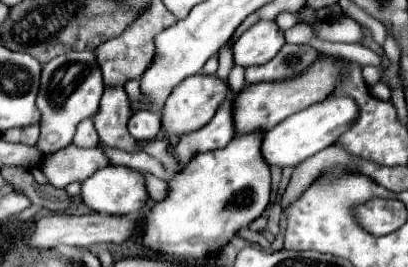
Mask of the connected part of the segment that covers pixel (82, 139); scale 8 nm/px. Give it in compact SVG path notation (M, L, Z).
M93 117L81 121L79 127L77 127L77 133L75 133L73 143L77 147L95 147L97 141L99 141L99 137L97 137L97 131L93 127Z

